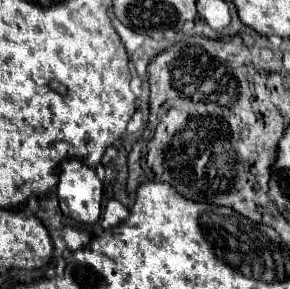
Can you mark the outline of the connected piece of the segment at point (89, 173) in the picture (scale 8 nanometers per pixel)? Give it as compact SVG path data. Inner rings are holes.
M67 160L65 164L61 164L61 180L57 186L57 198L59 198L59 206L65 218L89 226L95 224L101 216L101 200L103 200L103 184L97 178L93 168L85 168L85 164L77 162L77 160Z

